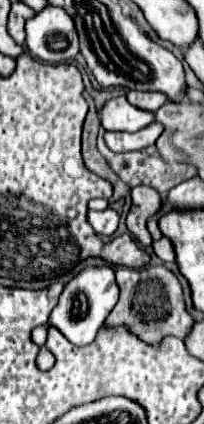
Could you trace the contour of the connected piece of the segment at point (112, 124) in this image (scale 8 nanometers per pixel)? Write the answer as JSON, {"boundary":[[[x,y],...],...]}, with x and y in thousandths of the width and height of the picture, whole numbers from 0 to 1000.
{"boundary":[[[603,224],[515,238],[505,257],[485,262],[485,285],[515,309],[681,309],[750,285],[730,262],[691,262],[652,252]]]}

